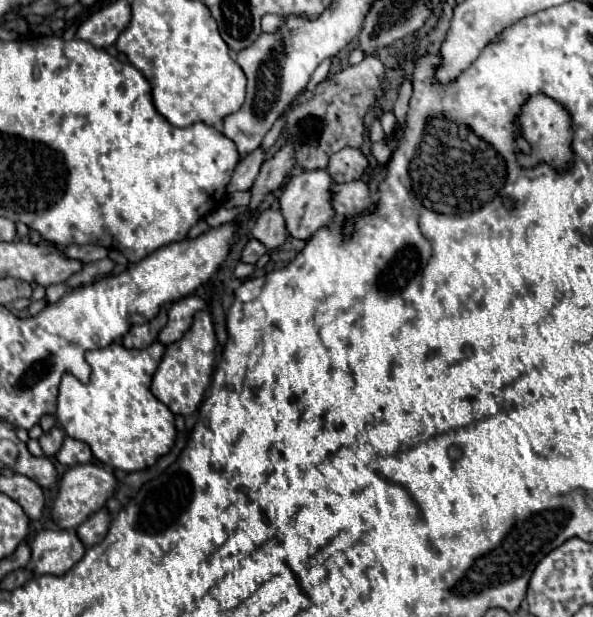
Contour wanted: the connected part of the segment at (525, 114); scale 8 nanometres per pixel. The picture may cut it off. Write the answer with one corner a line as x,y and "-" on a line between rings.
531,97
525,103
525,109
521,109
517,125
521,125
523,137
533,147
531,155
521,159
523,167
533,167
537,161
549,161
549,165
565,165
565,161
569,161
569,141
573,137
573,129
569,125
569,113
565,113
557,101
549,101
549,97

